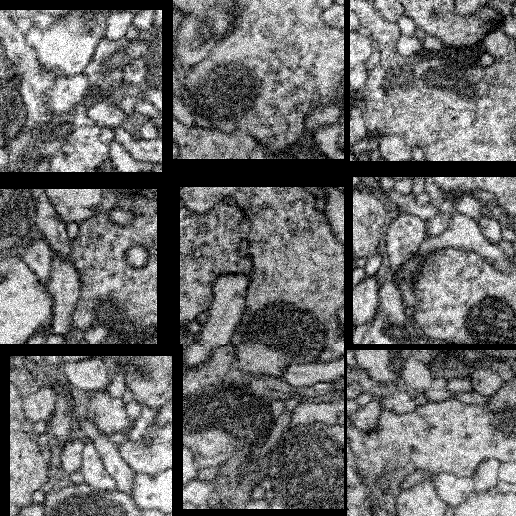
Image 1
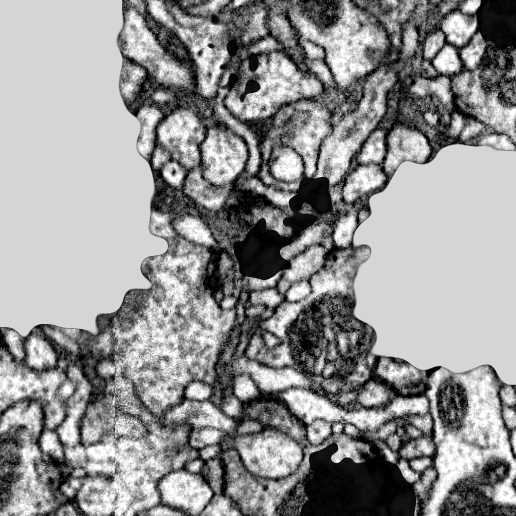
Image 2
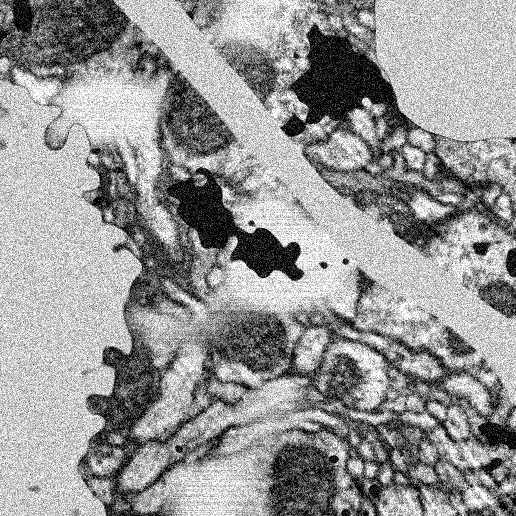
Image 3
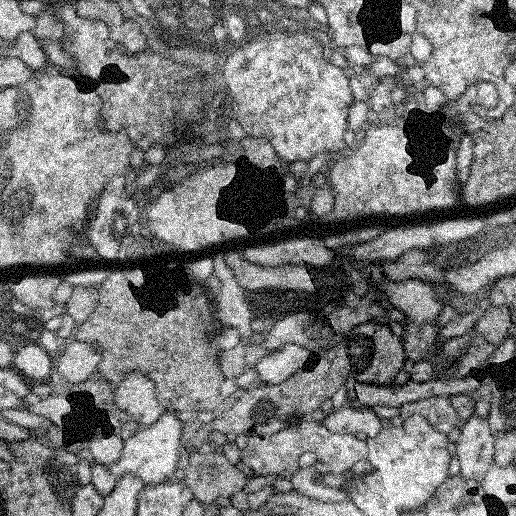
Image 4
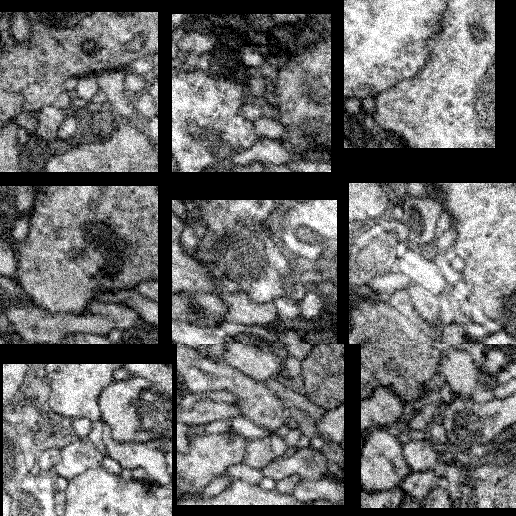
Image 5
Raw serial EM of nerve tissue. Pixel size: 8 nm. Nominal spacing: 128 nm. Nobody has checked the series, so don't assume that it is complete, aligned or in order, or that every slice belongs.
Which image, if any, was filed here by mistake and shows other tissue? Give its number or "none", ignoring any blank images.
2

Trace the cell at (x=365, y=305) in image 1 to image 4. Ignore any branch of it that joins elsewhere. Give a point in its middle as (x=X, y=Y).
(x=276, y=368)

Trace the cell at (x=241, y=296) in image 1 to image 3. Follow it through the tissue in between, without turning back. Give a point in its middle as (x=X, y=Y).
(x=170, y=408)

